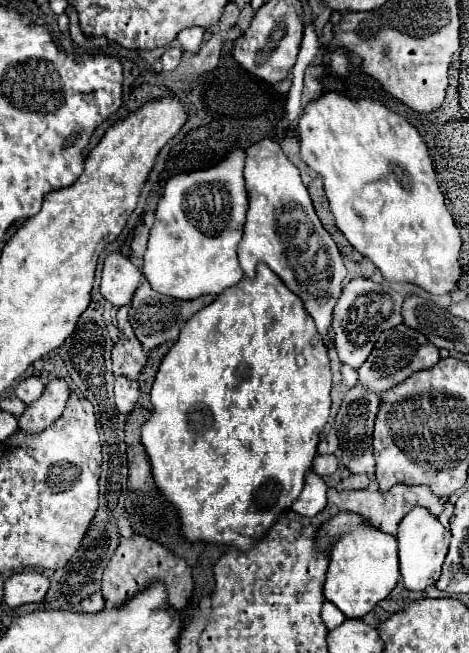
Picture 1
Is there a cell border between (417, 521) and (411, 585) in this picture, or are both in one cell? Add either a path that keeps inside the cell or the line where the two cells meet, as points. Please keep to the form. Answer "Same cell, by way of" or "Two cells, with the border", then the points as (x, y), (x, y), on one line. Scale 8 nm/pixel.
Same cell, by way of (416, 551)

